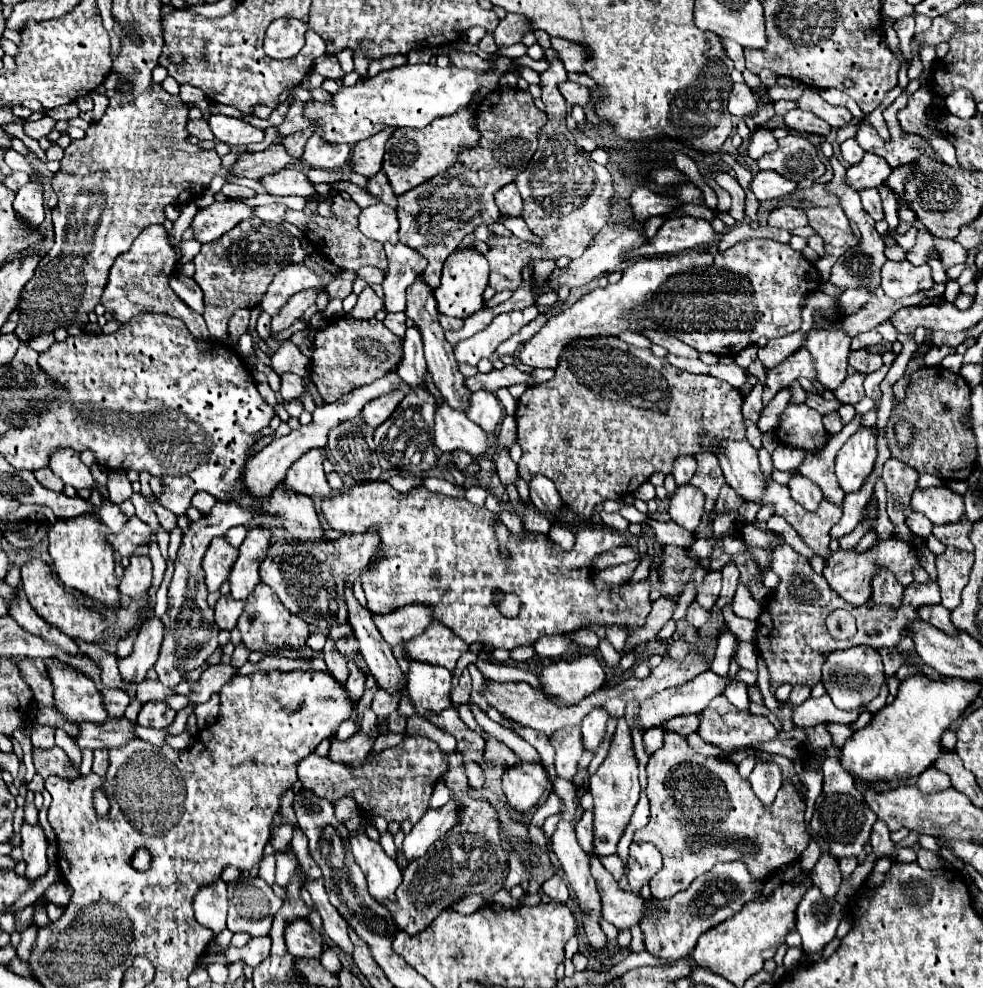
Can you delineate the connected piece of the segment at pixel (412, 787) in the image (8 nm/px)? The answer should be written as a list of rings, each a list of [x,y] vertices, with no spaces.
[[[408,735],[400,745],[382,751],[372,761],[364,761],[360,771],[350,771],[350,767],[334,763],[332,759],[320,757],[316,753],[304,757],[298,763],[296,771],[298,779],[302,781],[302,787],[318,797],[336,801],[344,795],[352,795],[366,813],[372,813],[368,817],[382,815],[386,817],[386,821],[398,821],[398,823],[408,819],[414,825],[428,809],[434,783],[438,775],[446,771],[446,761],[442,759],[442,751],[434,741],[426,737]]]

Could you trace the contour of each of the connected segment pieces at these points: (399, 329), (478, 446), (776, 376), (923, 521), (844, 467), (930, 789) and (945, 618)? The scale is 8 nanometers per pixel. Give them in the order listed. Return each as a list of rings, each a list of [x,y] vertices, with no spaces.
[[[388,313],[386,319],[384,319],[384,325],[386,325],[394,335],[404,337],[404,331],[406,331],[406,315],[404,315],[404,313]]]
[[[442,403],[442,407],[436,409],[436,447],[442,453],[462,449],[462,451],[468,451],[474,459],[478,459],[488,449],[488,433],[480,425],[470,421],[462,411],[454,411]]]
[[[800,347],[798,351],[794,351],[794,355],[790,355],[790,359],[784,359],[782,363],[778,363],[778,367],[772,367],[768,371],[764,397],[772,399],[780,389],[788,387],[792,381],[796,381],[800,377],[806,377],[806,379],[816,377],[810,353],[804,347]]]
[[[916,511],[908,513],[906,525],[910,527],[910,531],[912,531],[914,535],[920,535],[920,537],[928,537],[928,535],[932,533],[932,523],[930,523],[930,519],[926,519],[926,515],[920,515],[920,513],[916,513]]]
[[[872,427],[858,429],[836,455],[836,475],[844,493],[858,491],[870,475],[876,459],[876,433]]]
[[[934,767],[926,769],[920,777],[918,777],[918,789],[922,793],[938,793],[938,791],[946,791],[950,789],[950,777],[942,771],[934,771]]]
[[[936,605],[936,607],[920,607],[918,609],[918,615],[920,615],[922,621],[938,627],[946,635],[950,635],[950,637],[956,637],[958,635],[958,629],[952,625],[950,611],[946,607],[942,607],[942,605]]]

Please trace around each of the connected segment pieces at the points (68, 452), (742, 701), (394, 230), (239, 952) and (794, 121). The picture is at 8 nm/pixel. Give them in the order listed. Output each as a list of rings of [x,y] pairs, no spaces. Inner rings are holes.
[[[62,449],[50,457],[50,469],[76,491],[80,489],[96,489],[98,483],[92,477],[88,465],[84,465],[74,449]]]
[[[742,681],[730,683],[730,687],[726,687],[724,695],[726,695],[726,699],[730,699],[730,703],[734,703],[740,711],[748,711],[750,699],[748,699],[748,691],[746,691],[746,683],[742,683]]]
[[[378,203],[366,207],[360,213],[360,231],[380,243],[398,243],[398,229],[400,221],[396,217],[396,209]]]
[[[264,935],[264,937],[254,937],[250,939],[242,949],[236,949],[234,945],[228,945],[228,947],[220,947],[216,941],[210,941],[208,943],[208,955],[224,955],[230,963],[236,961],[236,959],[242,959],[246,961],[250,967],[256,967],[260,965],[266,955],[270,953],[270,937]]]
[[[792,109],[784,115],[784,121],[788,125],[788,129],[796,131],[796,133],[820,133],[826,135],[830,131],[830,127],[818,119],[814,113],[802,111],[802,109]]]

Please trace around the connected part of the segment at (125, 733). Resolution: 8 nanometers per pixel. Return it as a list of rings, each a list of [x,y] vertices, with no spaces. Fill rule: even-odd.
[[[110,719],[98,727],[96,723],[80,723],[80,735],[76,737],[76,743],[80,749],[118,749],[128,745],[136,737],[136,723],[128,719]]]

